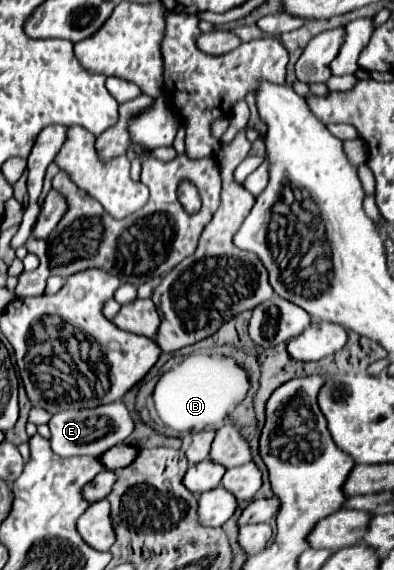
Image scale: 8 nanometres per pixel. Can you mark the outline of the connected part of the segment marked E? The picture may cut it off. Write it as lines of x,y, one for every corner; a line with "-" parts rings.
111,402
91,410
61,410
49,420
51,450
59,456
101,456
111,446
121,444
133,432
133,420
123,402

